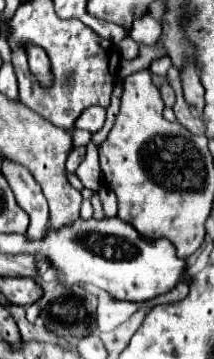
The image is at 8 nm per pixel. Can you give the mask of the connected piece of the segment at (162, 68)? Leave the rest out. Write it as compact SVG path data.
M160 57L160 59L154 59L154 61L150 63L150 71L152 71L154 75L166 75L166 71L170 69L170 65L172 65L170 57Z

